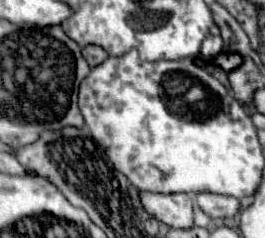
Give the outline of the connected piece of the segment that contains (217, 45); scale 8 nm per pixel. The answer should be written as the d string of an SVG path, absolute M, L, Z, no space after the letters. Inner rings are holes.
M207 36L201 44L201 54L203 56L217 56L221 50L223 50L221 36Z

